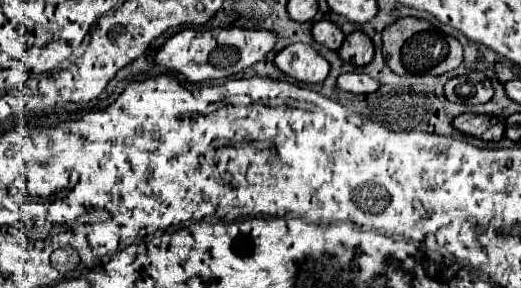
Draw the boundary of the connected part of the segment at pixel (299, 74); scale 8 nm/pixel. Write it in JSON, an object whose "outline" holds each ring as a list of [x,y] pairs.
{"outline":[[[307,44],[287,46],[275,56],[275,64],[283,74],[307,84],[323,82],[331,70],[329,62]]]}

